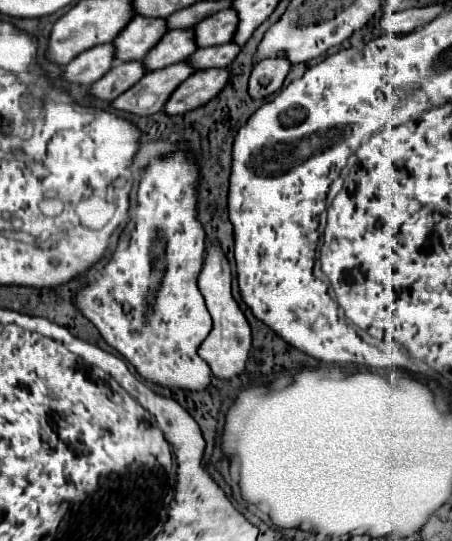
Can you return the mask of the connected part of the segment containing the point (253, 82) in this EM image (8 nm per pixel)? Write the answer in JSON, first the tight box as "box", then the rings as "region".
{"box":[249,58,291,100],"region":[[[271,58],[271,60],[263,60],[259,64],[255,64],[251,78],[249,78],[249,96],[253,100],[263,100],[267,96],[271,96],[273,92],[277,92],[287,76],[287,72],[291,70],[291,64],[283,58]]]}

